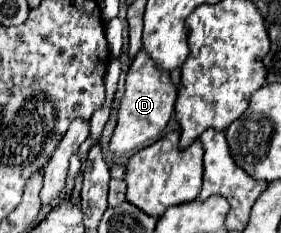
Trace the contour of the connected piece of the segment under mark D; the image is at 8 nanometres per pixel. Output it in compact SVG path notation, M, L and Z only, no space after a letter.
M139 50L139 54L133 58L129 72L127 72L127 82L125 82L125 94L121 100L119 108L119 118L117 118L117 128L113 132L109 150L113 156L123 156L131 150L143 148L149 140L161 138L167 122L171 120L175 112L175 98L177 98L177 88L173 86L171 78L167 72L159 72L151 58Z

